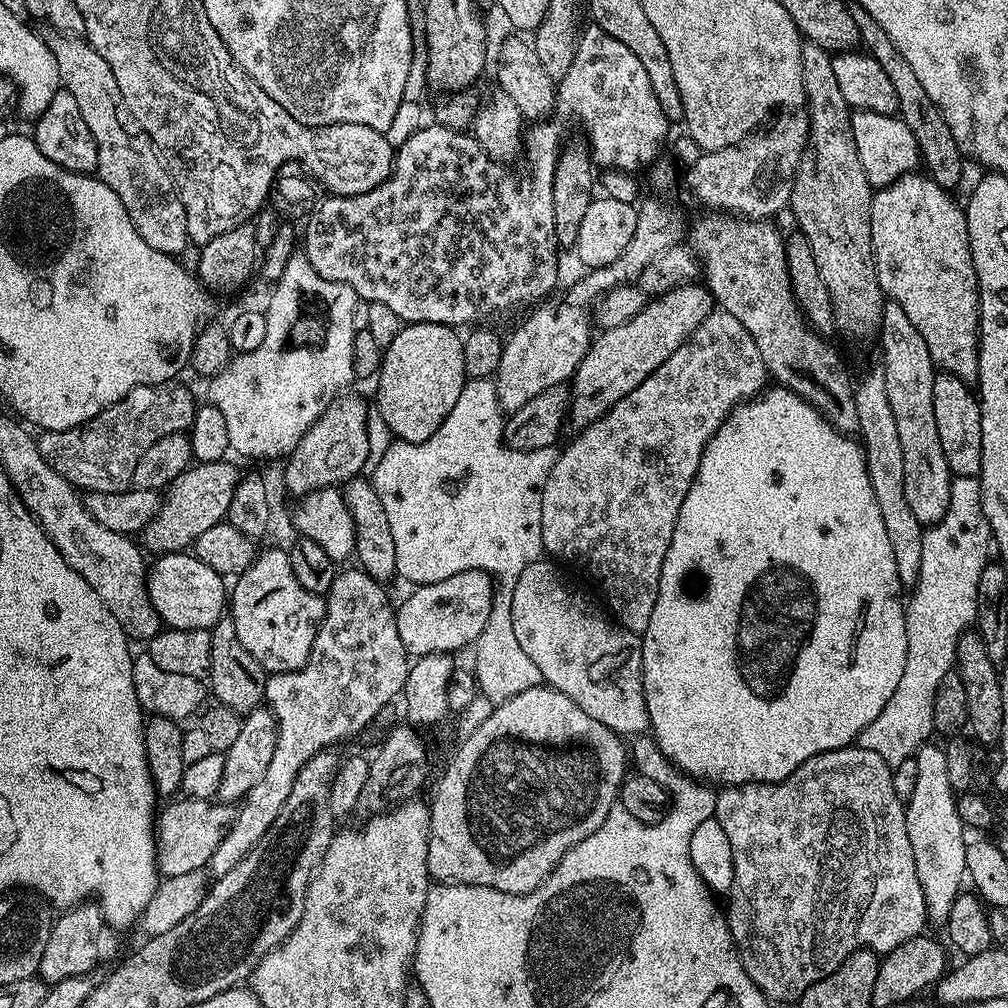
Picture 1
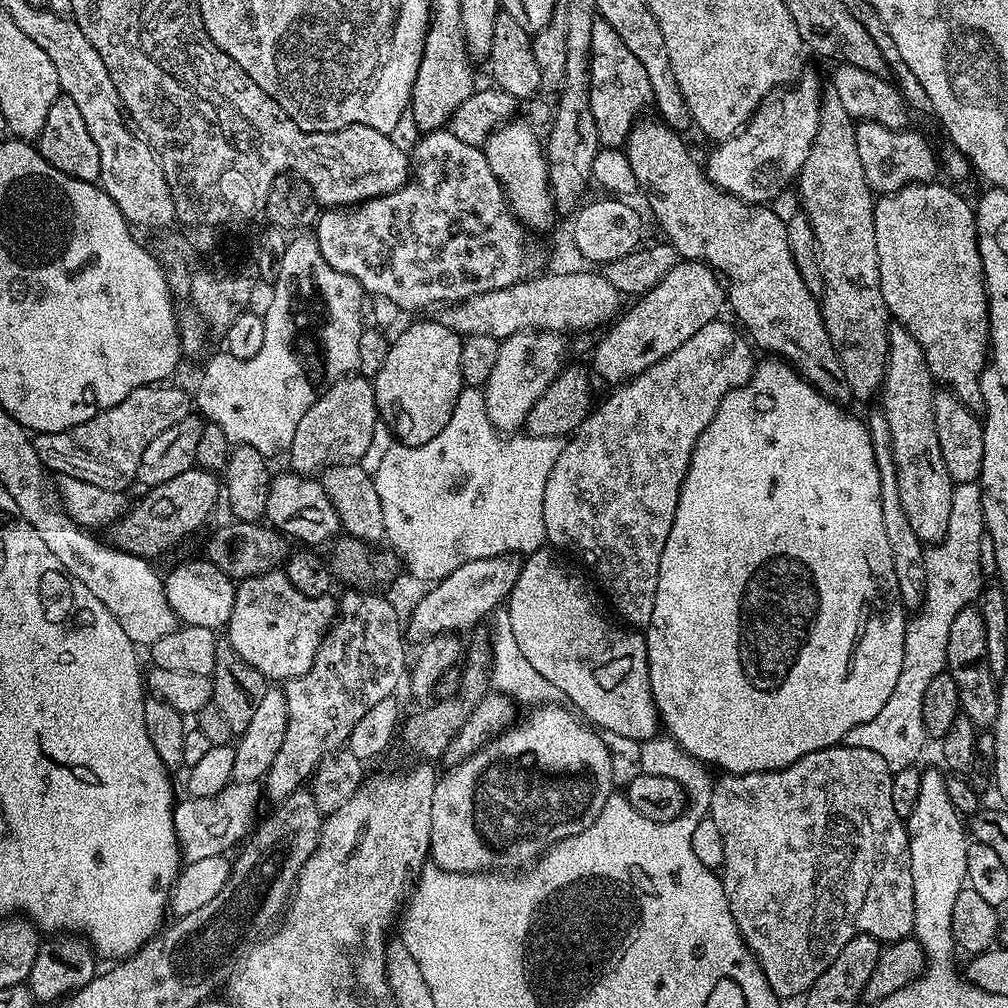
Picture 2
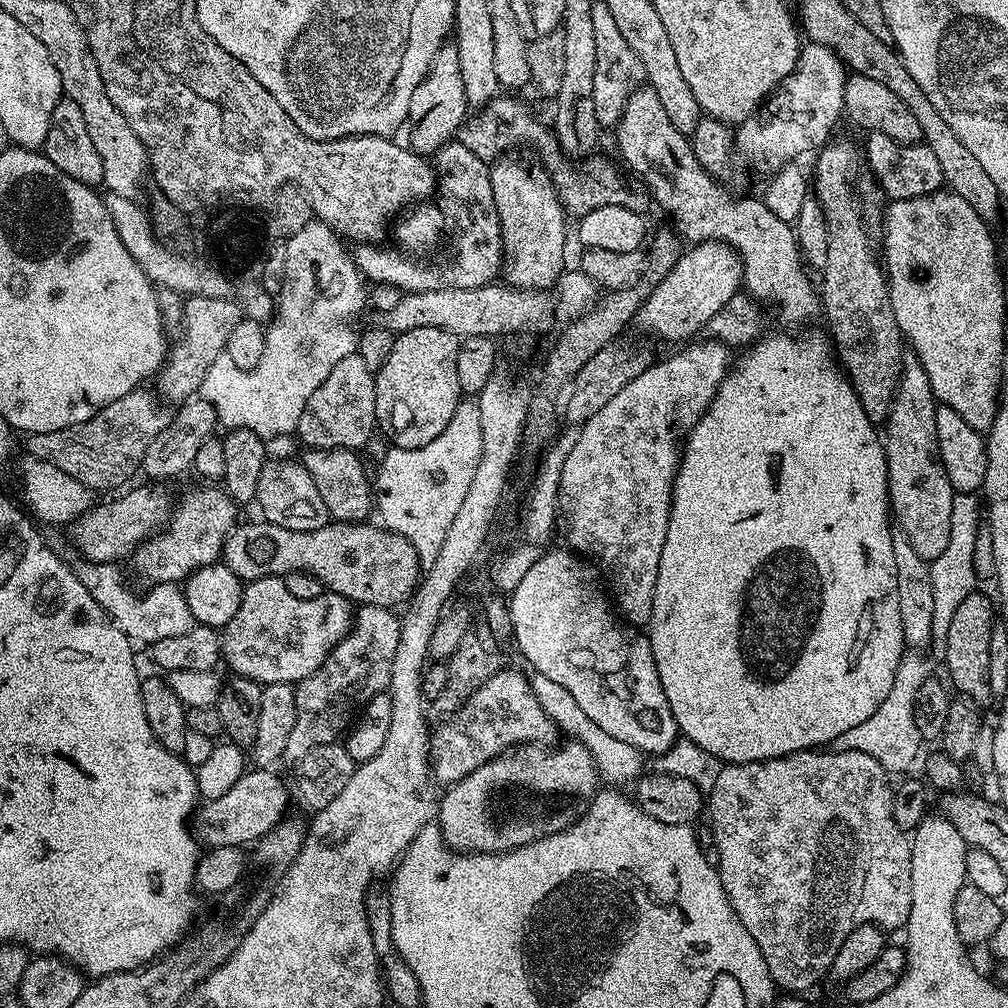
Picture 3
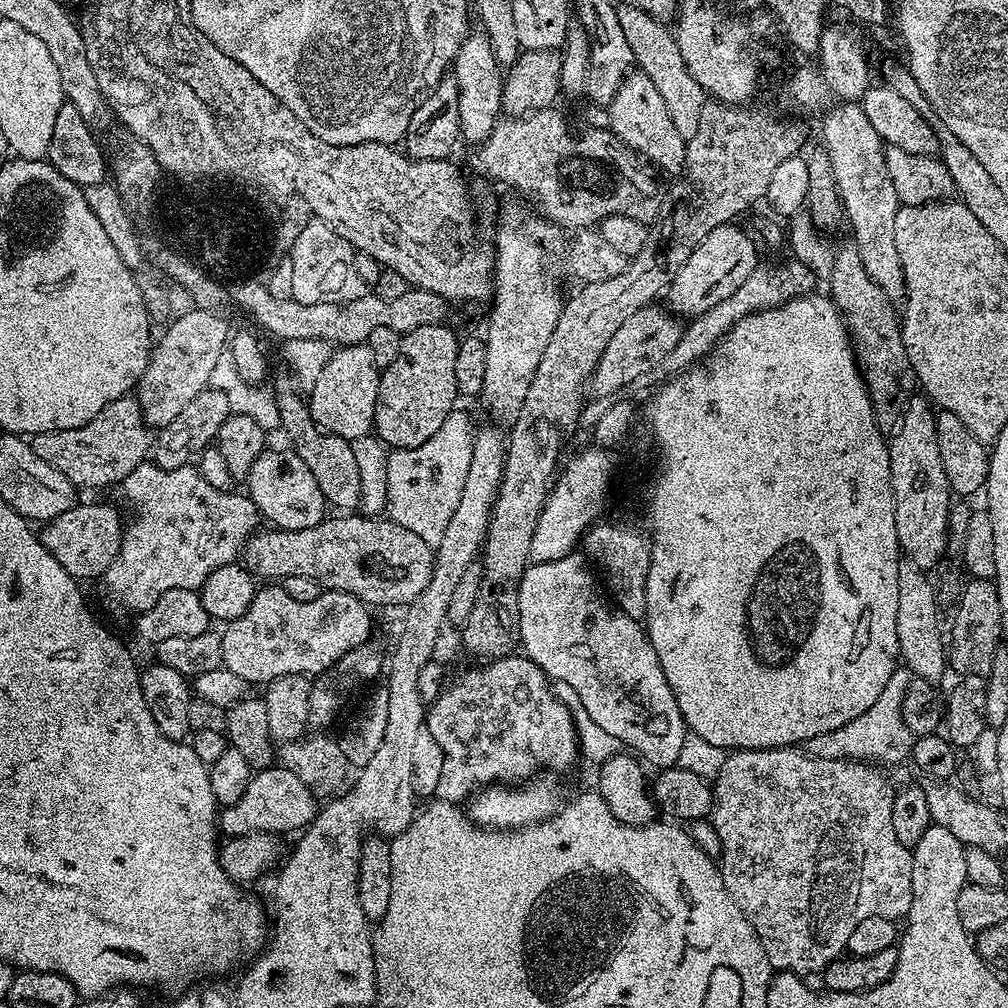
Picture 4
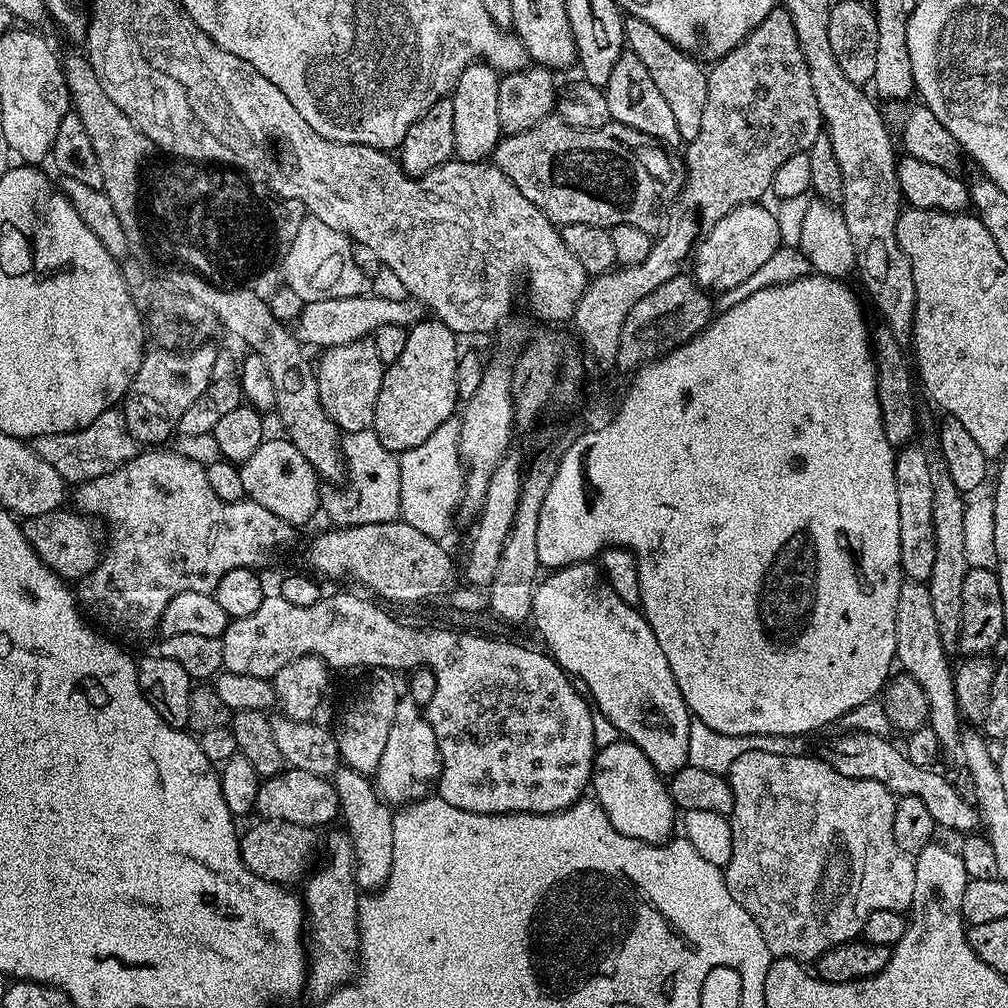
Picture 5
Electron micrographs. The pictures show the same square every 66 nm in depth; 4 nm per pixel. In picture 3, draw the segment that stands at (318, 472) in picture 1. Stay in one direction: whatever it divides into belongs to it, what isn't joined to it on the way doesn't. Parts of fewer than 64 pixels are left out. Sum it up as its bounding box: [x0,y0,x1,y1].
[295,355,376,450]

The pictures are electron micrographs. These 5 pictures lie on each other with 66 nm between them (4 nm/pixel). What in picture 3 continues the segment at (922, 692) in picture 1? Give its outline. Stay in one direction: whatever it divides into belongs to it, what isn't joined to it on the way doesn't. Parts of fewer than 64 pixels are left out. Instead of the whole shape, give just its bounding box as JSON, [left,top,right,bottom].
[831,492,982,774]

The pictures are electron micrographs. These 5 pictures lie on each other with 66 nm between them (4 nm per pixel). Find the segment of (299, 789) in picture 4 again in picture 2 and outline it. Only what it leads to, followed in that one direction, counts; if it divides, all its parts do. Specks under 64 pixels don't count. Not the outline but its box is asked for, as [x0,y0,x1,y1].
[172,782,262,862]

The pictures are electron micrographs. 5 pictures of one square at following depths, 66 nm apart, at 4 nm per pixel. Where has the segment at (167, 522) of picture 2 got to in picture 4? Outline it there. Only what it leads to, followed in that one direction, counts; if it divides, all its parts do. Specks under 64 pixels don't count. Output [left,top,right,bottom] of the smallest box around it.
[38,504,126,582]

